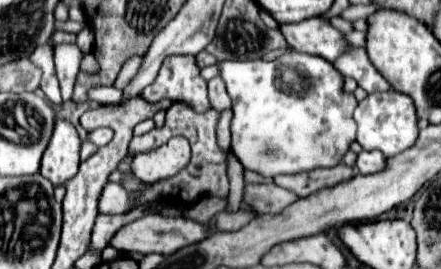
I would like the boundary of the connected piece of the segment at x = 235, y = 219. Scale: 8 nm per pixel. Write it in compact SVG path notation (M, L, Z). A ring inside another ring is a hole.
M220 211L214 215L214 221L216 221L218 231L236 231L236 229L242 229L254 217L256 217L256 213L250 213L250 211L246 211L246 213L244 211L236 211L236 213Z

